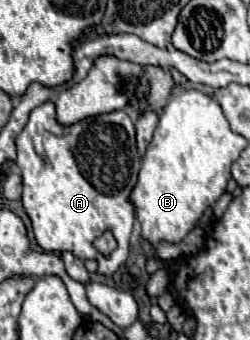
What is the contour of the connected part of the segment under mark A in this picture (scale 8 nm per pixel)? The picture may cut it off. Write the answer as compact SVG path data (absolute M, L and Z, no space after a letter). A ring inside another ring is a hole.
M43 103L39 105L37 109L33 109L33 113L29 115L29 121L25 125L25 129L19 133L17 137L17 167L21 169L21 177L23 177L23 209L25 213L29 215L31 219L31 225L33 225L33 233L35 233L35 241L37 245L47 251L47 253L63 253L63 251L71 251L73 255L77 255L79 259L97 259L99 263L99 271L97 273L103 273L103 275L113 275L117 271L117 265L123 265L125 259L127 259L127 253L129 253L129 237L131 237L131 229L133 229L133 223L135 223L135 205L131 203L131 191L135 189L137 185L137 179L139 179L139 169L141 169L141 157L139 157L139 151L135 147L135 127L133 127L133 121L131 117L125 113L125 111L113 111L113 113L107 113L107 115L101 115L101 119L83 119L81 123L75 123L71 127L63 127L57 123L55 119L55 105L53 103ZM105 231L111 231L113 237L117 239L117 249L105 257L99 253L99 249L93 245L97 237L101 237Z

